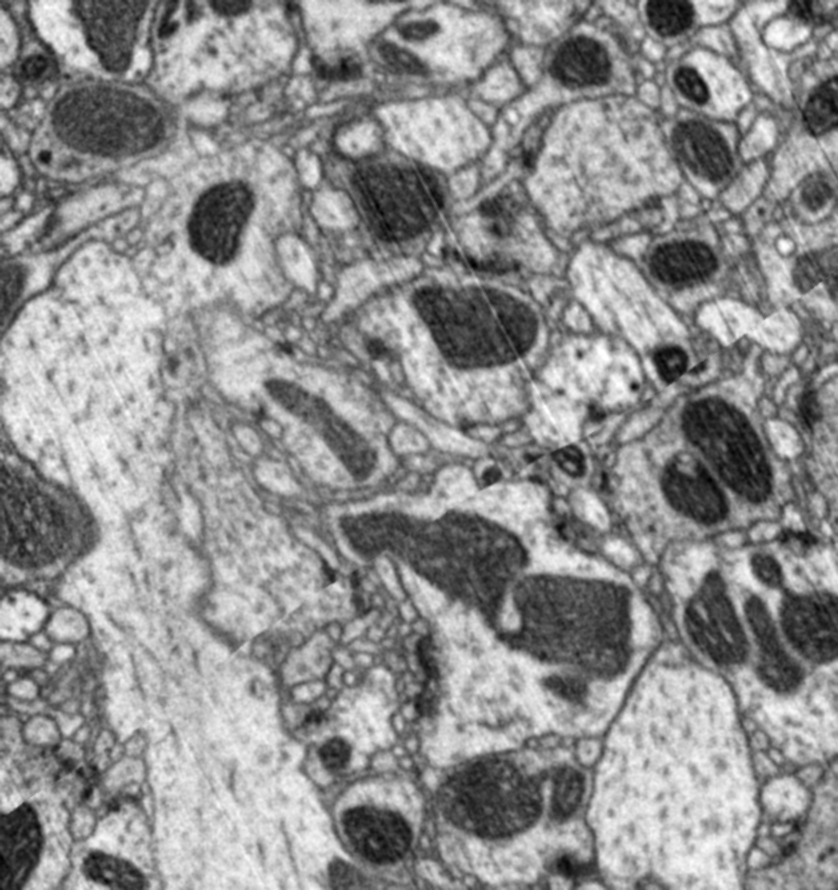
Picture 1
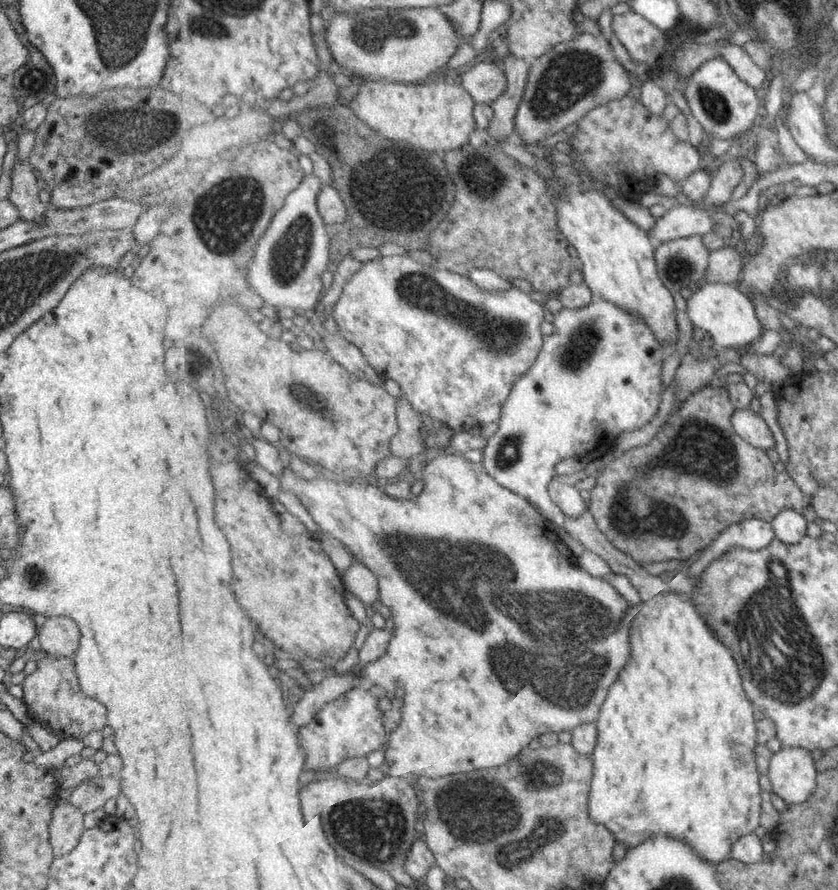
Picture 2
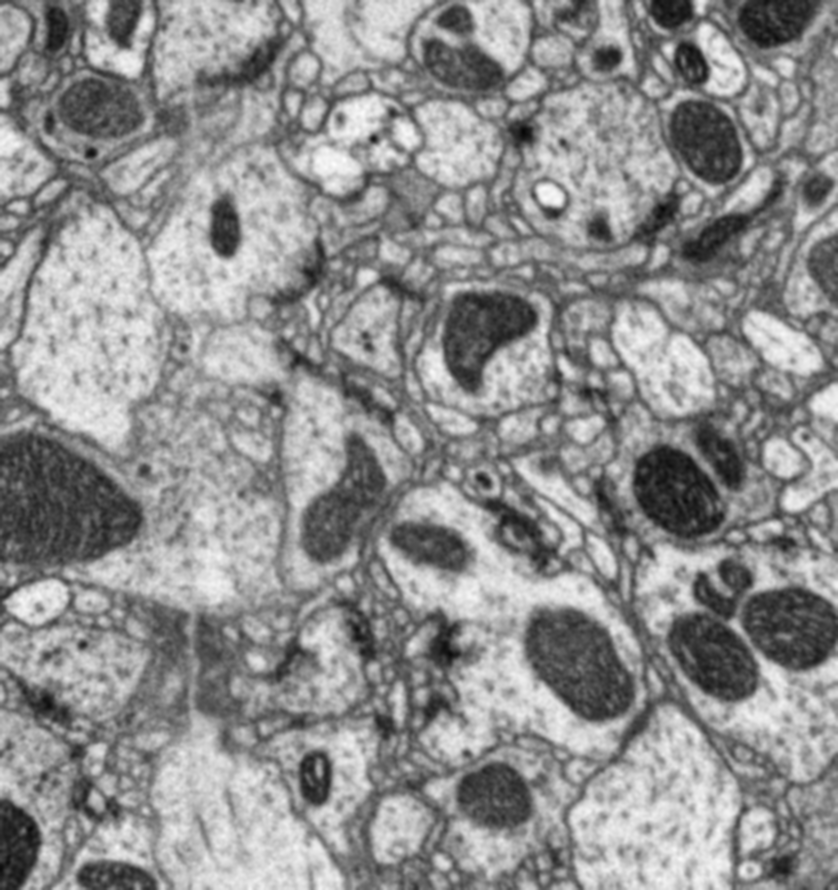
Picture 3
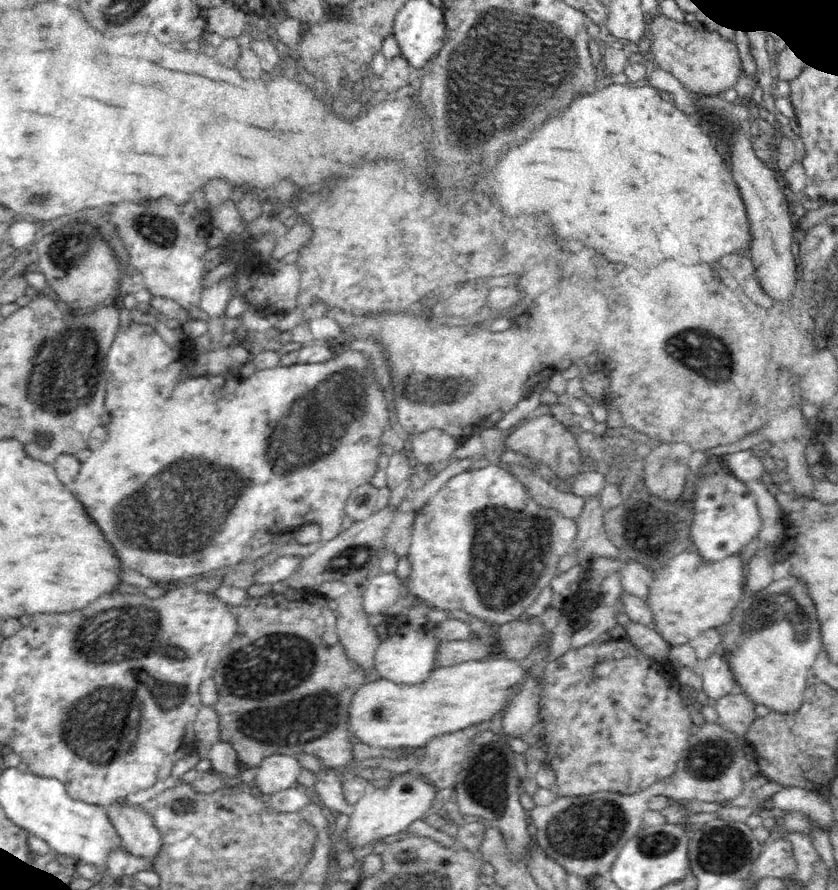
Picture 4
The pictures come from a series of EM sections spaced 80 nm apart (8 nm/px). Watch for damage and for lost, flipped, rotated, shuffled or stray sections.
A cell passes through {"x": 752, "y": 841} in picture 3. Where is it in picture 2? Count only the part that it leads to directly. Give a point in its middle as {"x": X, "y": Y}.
{"x": 793, "y": 775}

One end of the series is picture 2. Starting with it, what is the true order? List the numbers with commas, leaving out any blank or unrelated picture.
2, 1, 4, 3

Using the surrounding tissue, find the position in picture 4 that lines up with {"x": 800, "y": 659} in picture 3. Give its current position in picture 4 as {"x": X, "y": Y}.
{"x": 75, "y": 715}

